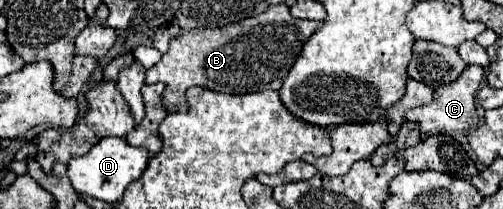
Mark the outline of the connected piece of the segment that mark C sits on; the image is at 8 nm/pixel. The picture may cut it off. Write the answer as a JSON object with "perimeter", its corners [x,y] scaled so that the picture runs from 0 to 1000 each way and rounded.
{"perimeter":[[[926,311],[926,330],[911,359],[907,388],[879,407],[875,426],[863,435],[859,493],[827,512],[807,531],[807,569],[823,579],[835,598],[835,636],[839,656],[847,656],[851,636],[875,636],[875,627],[930,627],[942,617],[954,589],[954,560],[946,541],[946,445],[958,407],[958,368],[962,368],[962,330],[954,311]]]}

